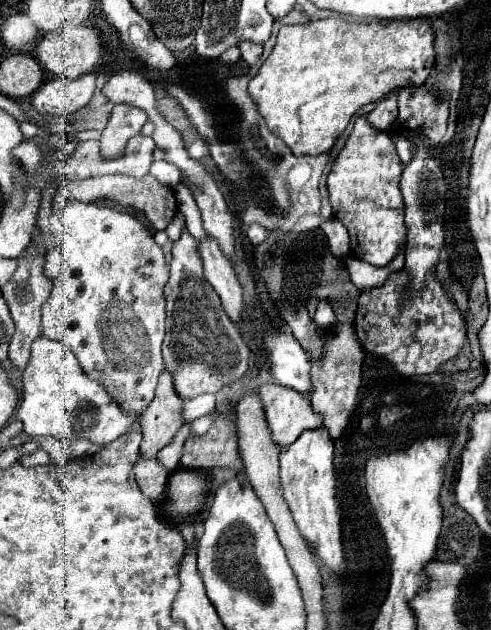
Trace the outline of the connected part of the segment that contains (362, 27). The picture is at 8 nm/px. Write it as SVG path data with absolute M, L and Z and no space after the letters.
M325 18L325 20L317 20L317 22L309 22L309 24L301 24L301 26L283 26L277 34L277 44L273 48L273 52L269 54L269 58L261 64L257 76L249 82L249 94L257 106L257 112L265 118L267 122L267 128L279 136L287 146L289 150L295 154L295 156L319 156L319 154L325 154L329 152L329 148L335 144L335 140L343 134L343 130L347 128L351 116L365 104L371 104L371 102L377 102L381 100L385 94L389 94L391 90L395 88L401 88L401 86L407 86L407 84L423 84L425 78L429 76L431 72L431 66L435 62L435 50L433 50L433 30L425 32L425 34L419 34L419 24L423 20L415 20L415 22L347 22L347 20L341 20L341 18Z

